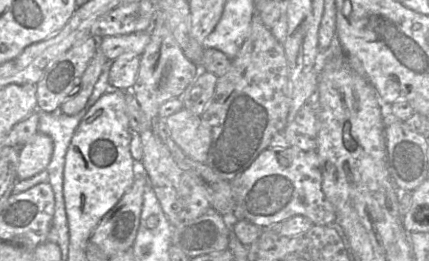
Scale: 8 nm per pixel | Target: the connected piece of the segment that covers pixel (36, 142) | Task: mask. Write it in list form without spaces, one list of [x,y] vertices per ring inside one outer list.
[[[41,132],[36,133],[27,144],[20,148],[17,177],[28,179],[45,171],[53,153],[51,137]]]

